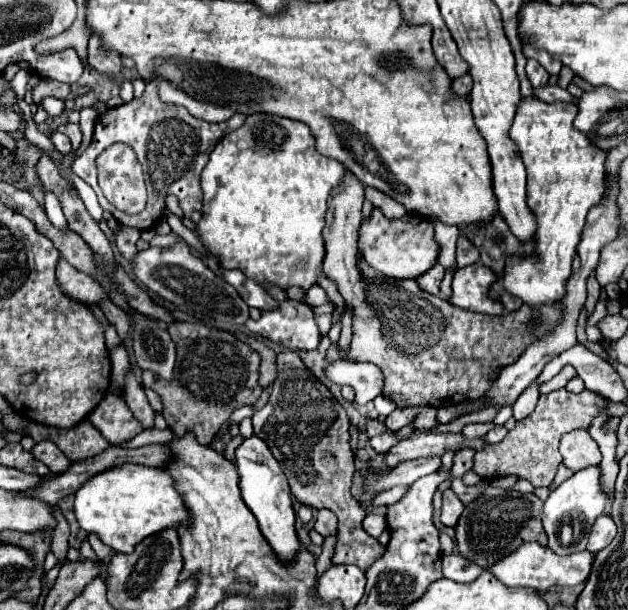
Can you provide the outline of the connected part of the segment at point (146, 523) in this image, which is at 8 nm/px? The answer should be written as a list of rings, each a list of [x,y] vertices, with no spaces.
[[[122,465],[98,473],[76,491],[74,513],[82,529],[96,533],[118,553],[132,553],[142,539],[192,523],[182,495],[176,493],[174,479],[164,469],[146,465]]]

